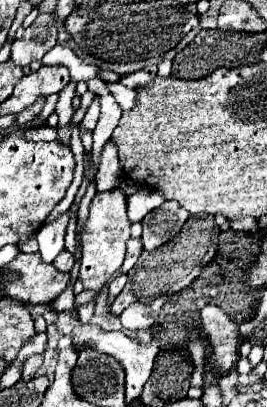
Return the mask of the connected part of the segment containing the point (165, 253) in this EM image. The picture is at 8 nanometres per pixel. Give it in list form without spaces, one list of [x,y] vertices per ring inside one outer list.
[[[193,215],[181,229],[181,233],[171,239],[169,243],[161,245],[159,249],[147,253],[143,251],[143,257],[139,257],[133,273],[127,273],[129,281],[123,287],[123,291],[115,297],[109,315],[117,317],[127,305],[135,303],[135,301],[151,301],[155,297],[161,295],[171,295],[177,293],[185,287],[191,285],[191,281],[195,281],[201,273],[201,269],[215,257],[217,253],[217,235],[219,229],[213,221],[213,215]]]

